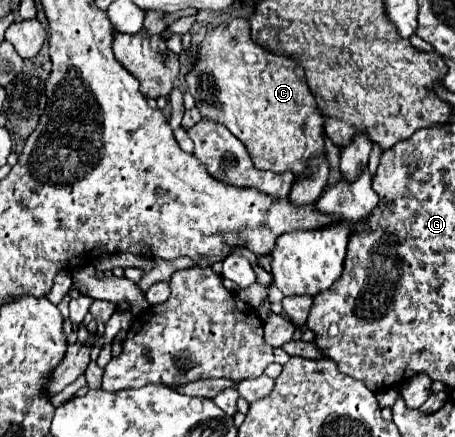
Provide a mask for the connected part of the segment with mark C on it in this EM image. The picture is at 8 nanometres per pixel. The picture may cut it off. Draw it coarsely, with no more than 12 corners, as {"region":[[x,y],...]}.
{"region":[[247,18],[209,30],[185,76],[203,118],[257,168],[299,176],[291,204],[331,174],[323,116],[291,56]]}

